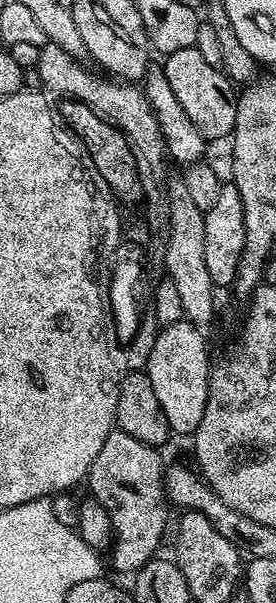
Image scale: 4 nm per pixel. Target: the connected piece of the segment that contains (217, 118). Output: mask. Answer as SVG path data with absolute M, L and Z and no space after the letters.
M196 46L183 48L183 52L171 52L164 59L163 69L167 76L167 84L171 84L179 104L183 104L187 116L191 116L195 128L199 128L201 135L206 140L228 139L235 128L237 94L234 83L230 82L224 69L207 64L207 60L203 60L203 52L199 52Z

